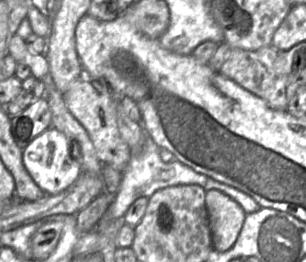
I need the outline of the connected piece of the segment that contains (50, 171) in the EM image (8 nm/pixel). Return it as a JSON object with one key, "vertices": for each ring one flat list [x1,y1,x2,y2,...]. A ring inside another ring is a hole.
{"vertices":[[52,126,23,148,22,160,32,179,46,195,56,195,64,191,82,173,80,161,71,156,70,140]]}

